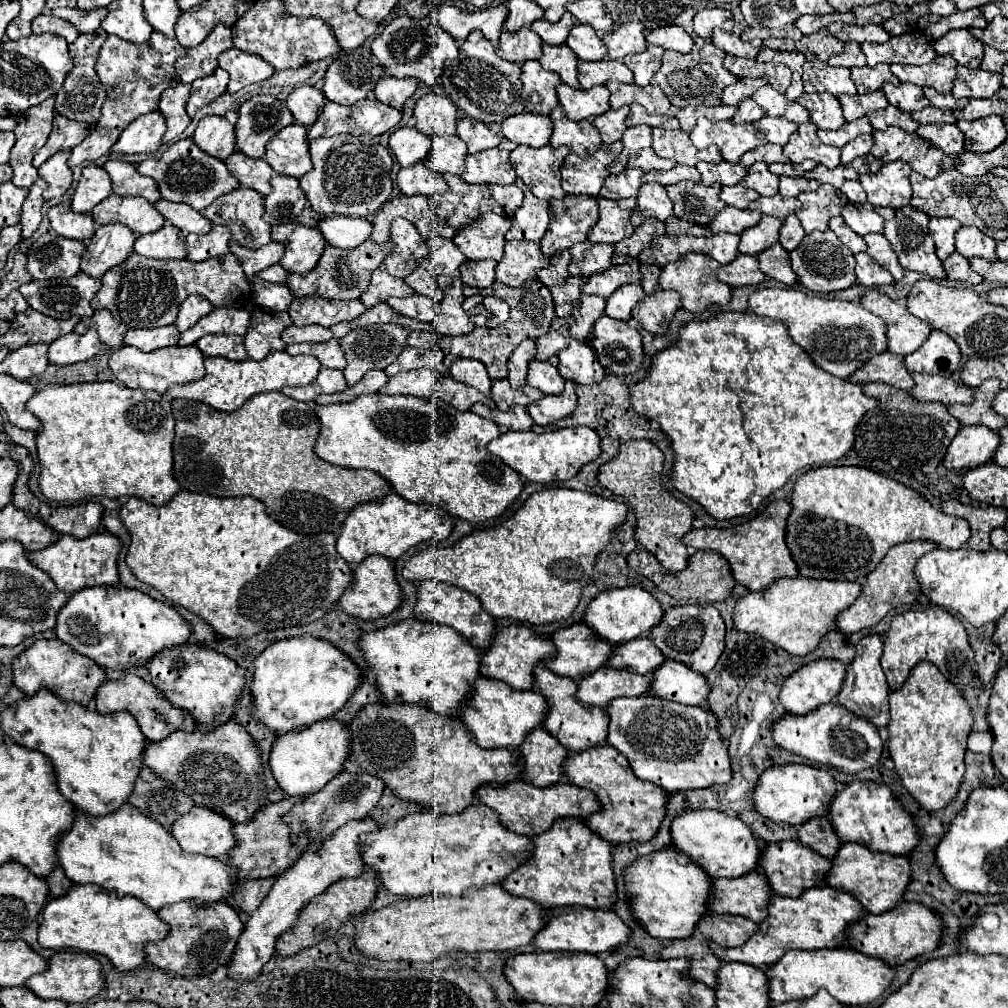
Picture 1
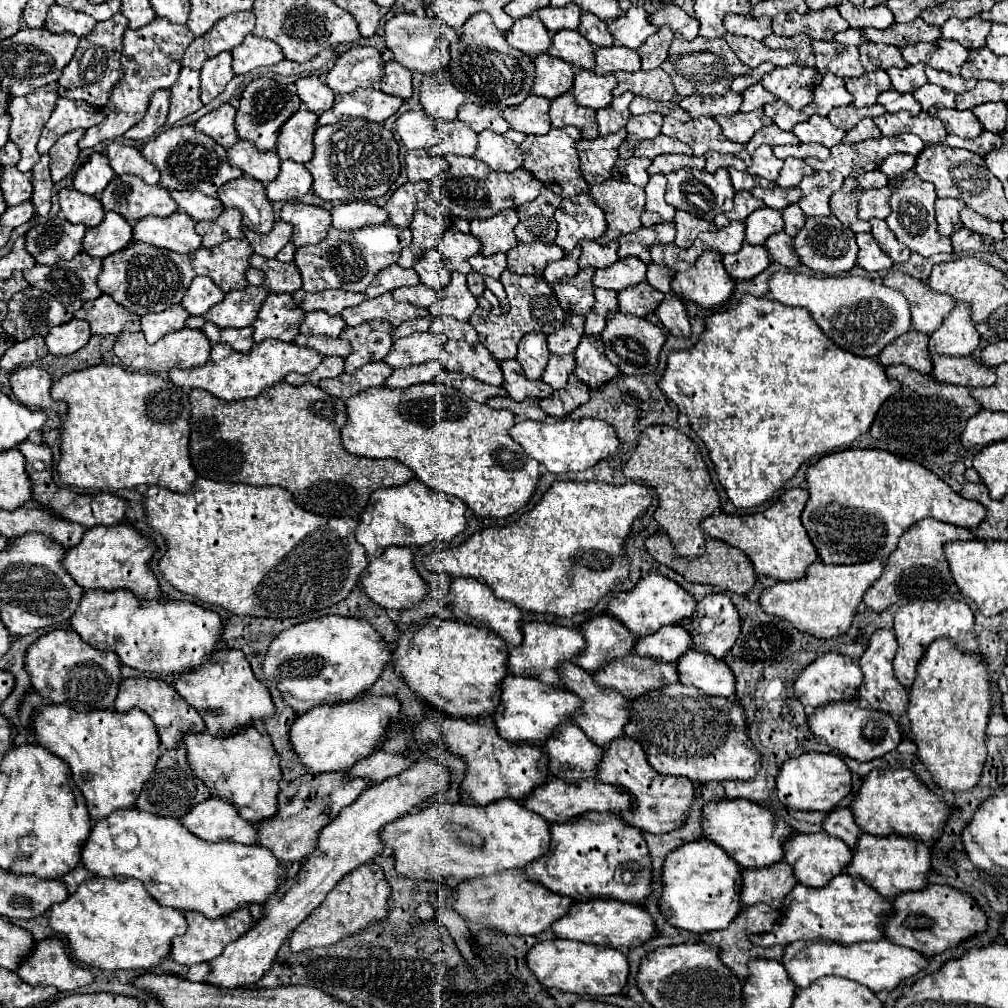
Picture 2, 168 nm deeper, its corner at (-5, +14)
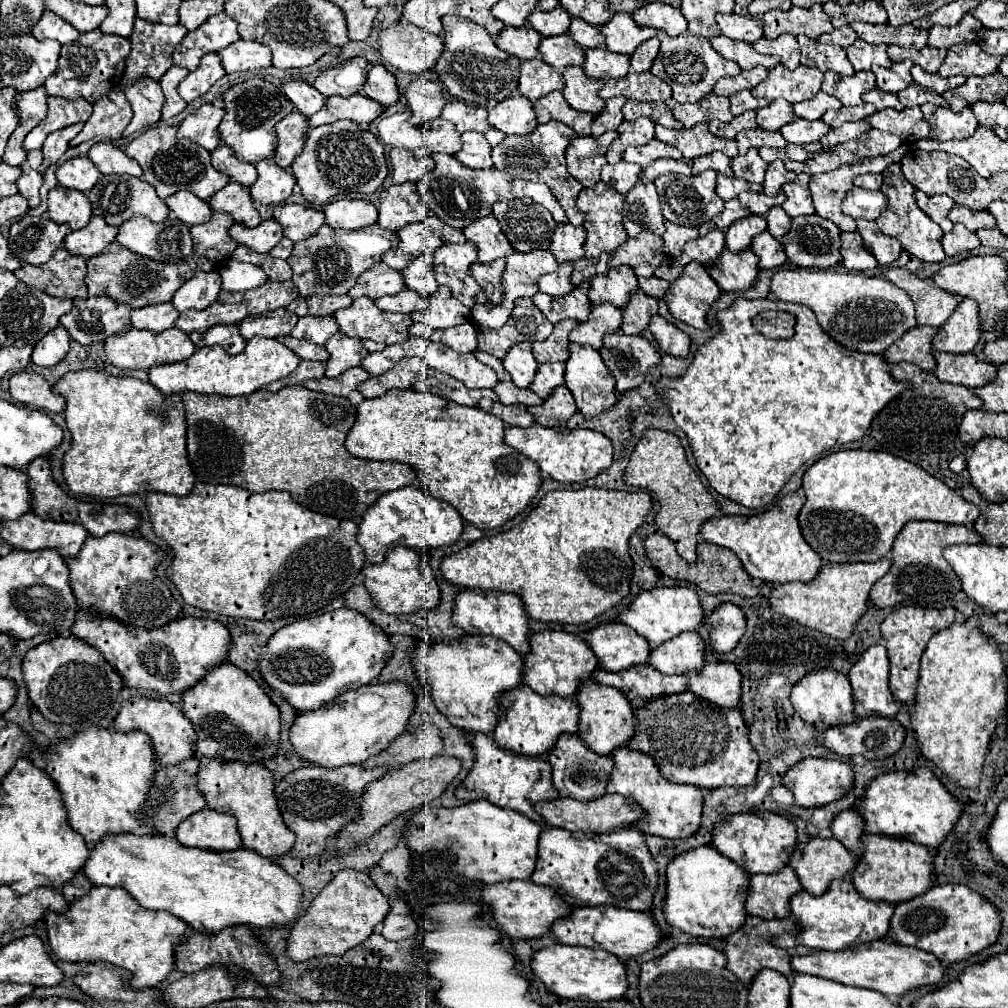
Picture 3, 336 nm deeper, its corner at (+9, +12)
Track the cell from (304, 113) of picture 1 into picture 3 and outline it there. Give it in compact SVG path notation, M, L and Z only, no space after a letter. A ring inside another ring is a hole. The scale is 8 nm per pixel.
M292 80L284 84L284 94L292 100L292 104L304 114L304 116L312 116L316 114L322 106L324 106L324 96L310 86L304 80Z

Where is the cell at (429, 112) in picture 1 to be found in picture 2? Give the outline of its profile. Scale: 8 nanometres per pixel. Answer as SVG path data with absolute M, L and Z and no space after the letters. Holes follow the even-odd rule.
M434 74L422 80L420 104L430 120L448 122L456 118L458 108L464 104L464 94L456 90L450 80L440 74Z

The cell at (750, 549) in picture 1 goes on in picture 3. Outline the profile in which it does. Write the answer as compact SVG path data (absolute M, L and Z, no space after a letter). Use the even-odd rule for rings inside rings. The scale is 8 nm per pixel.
M802 492L786 494L778 506L756 516L722 516L708 520L700 534L706 542L730 548L744 564L744 570L760 582L810 582L822 568L820 556L804 542L798 514L806 502Z

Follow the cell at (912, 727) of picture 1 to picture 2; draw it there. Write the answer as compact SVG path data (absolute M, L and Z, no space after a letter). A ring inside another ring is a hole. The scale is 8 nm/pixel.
M948 638L934 640L926 648L916 668L916 680L910 688L910 700L908 700L908 720L910 720L912 742L918 748L916 758L930 772L936 786L950 792L962 792L978 784L982 764L986 760L984 736L986 736L986 724L990 712L992 712L990 680L988 680L988 668L984 660L978 654L964 654L956 650L956 646Z

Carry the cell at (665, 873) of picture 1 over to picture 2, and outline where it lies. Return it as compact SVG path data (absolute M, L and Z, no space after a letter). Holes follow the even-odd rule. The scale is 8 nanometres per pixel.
M700 838L670 852L662 866L660 914L668 924L694 934L722 930L740 912L740 868L714 842Z

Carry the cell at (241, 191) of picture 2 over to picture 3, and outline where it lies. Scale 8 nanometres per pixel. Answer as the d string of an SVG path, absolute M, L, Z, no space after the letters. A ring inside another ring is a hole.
M228 182L222 190L218 190L210 200L210 208L214 212L228 212L234 218L234 222L244 226L254 228L260 224L260 214L254 208L250 190L240 186L238 182Z

